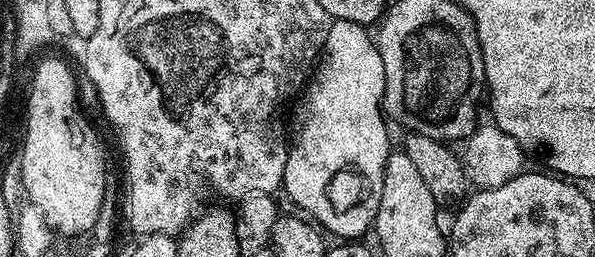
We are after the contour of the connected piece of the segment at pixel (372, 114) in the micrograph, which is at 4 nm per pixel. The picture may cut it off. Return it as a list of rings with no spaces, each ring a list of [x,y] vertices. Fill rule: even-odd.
[[[333,21],[321,56],[312,70],[311,80],[300,98],[297,138],[292,138],[289,147],[283,193],[302,209],[298,209],[302,214],[312,218],[322,230],[330,229],[337,239],[360,238],[357,236],[368,229],[370,232],[377,220],[385,164],[391,152],[389,133],[385,130],[386,118],[383,116],[384,99],[385,72],[374,34],[359,23]]]

